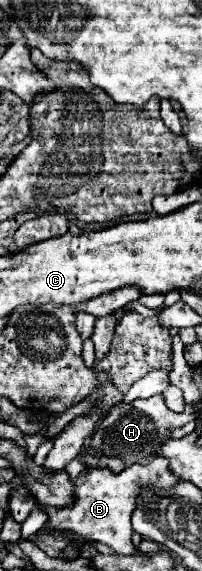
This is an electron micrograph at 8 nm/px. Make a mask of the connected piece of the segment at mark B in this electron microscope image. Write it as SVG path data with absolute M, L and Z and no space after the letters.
M154 458L150 464L132 464L122 474L112 474L108 468L98 470L90 468L76 478L76 502L68 508L46 508L50 520L46 522L46 530L62 530L72 532L80 540L92 540L108 544L118 554L134 554L132 546L132 524L130 516L136 506L136 498L144 486L156 488L172 488L176 484L176 476L168 470L168 462L164 458Z

